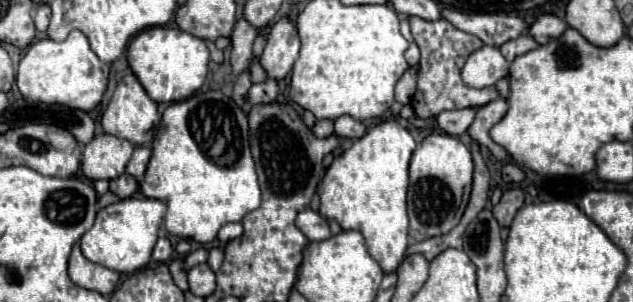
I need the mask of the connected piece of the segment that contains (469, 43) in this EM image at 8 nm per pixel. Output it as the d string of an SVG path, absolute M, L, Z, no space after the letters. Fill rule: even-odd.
M410 18L410 30L414 36L414 42L418 44L422 58L420 58L420 70L418 70L418 88L412 96L412 108L416 112L416 116L420 118L430 118L430 116L438 116L444 110L462 110L462 108L482 108L488 102L498 98L496 88L470 88L464 84L462 80L462 66L466 62L466 58L470 56L470 52L474 52L478 46L482 46L482 42L472 36L466 34L458 28L454 28L448 20L438 20L438 22L426 22L420 18ZM456 44L462 44L462 48L458 50Z

